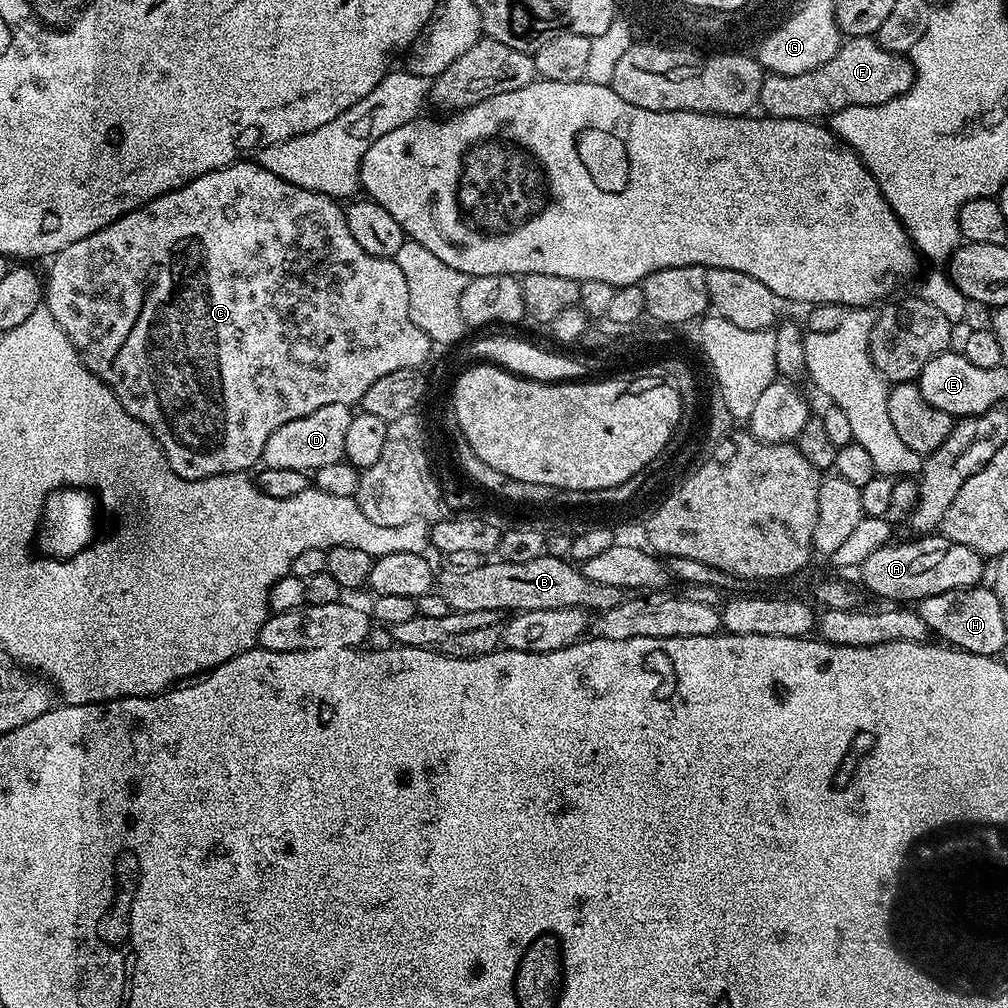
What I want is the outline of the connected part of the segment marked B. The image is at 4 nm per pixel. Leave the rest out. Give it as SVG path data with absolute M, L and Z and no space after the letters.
M543 555L530 562L506 562L497 559L496 564L480 562L477 568L465 572L443 572L438 576L438 591L453 610L490 610L497 614L515 614L530 610L558 610L559 608L582 608L599 614L626 602L630 598L627 588L602 586L602 582L590 582L575 563L567 559Z

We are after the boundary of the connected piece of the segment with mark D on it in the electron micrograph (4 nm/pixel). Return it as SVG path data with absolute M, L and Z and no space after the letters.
M346 404L322 406L322 410L306 414L306 418L294 418L294 422L278 426L278 430L274 430L270 438L266 438L263 467L274 470L302 470L314 474L322 466L330 466L344 459L346 430L350 427L353 415L353 409Z

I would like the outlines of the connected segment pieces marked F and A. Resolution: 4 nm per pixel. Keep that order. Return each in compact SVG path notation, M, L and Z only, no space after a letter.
M871 36L848 38L843 41L838 50L838 54L834 54L834 58L830 58L830 62L826 62L822 66L818 66L814 70L806 70L806 74L778 74L773 76L771 74L765 75L762 82L762 90L760 91L759 107L765 108L767 115L774 120L810 120L813 122L819 121L821 118L831 118L838 110L846 110L846 106L878 106L890 102L894 98L898 98L910 90L910 86L916 80L916 71L912 65L911 59L907 55L900 55L898 53L888 53L879 45L878 41Z
M924 534L905 544L889 542L883 544L858 569L859 583L869 588L884 602L918 602L930 598L930 594L942 594L955 588L974 588L984 576L985 557L980 556L970 546L955 544L943 534Z

